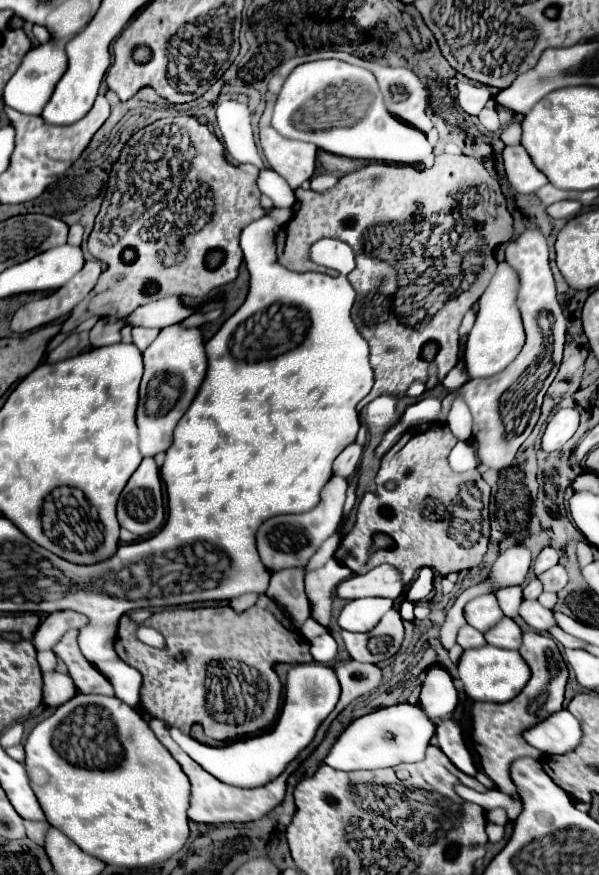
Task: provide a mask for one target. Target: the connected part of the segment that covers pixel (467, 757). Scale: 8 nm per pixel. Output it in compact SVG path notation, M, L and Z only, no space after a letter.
M454 718L442 720L436 730L438 746L454 762L454 766L458 766L464 774L476 776L476 766L472 762L472 754L468 752L464 736L460 732L462 732L462 728L460 728L458 720L454 720Z

